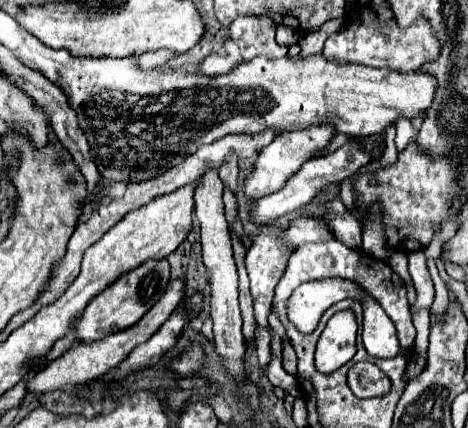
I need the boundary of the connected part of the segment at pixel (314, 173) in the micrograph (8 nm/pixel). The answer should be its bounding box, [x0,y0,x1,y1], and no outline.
[250,142,370,226]

